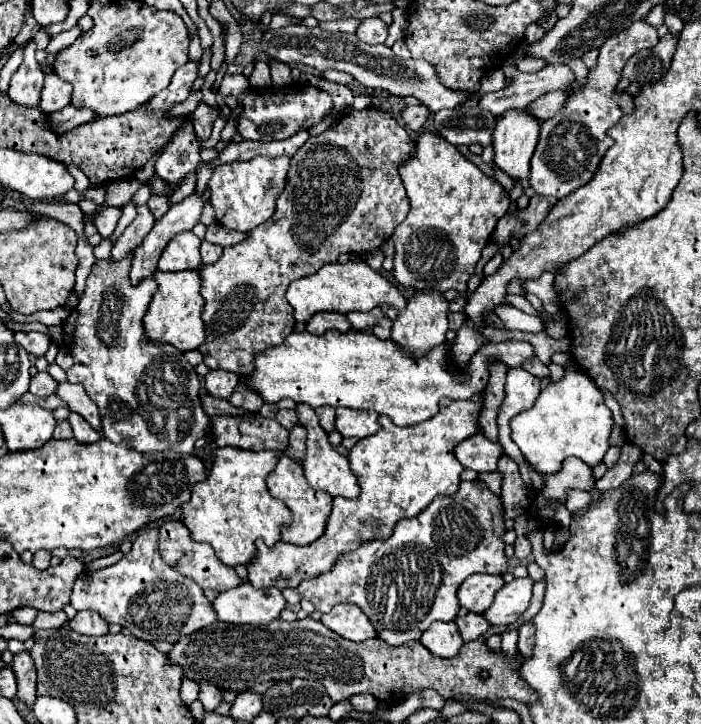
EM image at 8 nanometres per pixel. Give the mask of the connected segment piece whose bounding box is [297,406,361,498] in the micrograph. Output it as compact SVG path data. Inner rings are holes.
M297 406L297 414L299 414L299 422L303 428L307 428L307 456L303 460L303 468L305 468L305 478L307 482L315 488L315 490L325 490L331 496L345 496L345 498L355 498L361 488L357 484L355 474L349 468L349 460L345 456L341 456L337 450L333 450L333 446L329 444L327 432L319 426L317 414L313 408L309 406Z

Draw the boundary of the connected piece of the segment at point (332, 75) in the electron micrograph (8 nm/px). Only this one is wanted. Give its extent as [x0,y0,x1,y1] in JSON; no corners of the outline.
[322,70,354,85]

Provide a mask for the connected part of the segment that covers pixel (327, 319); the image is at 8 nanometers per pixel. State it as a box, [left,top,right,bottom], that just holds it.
[307,312,353,336]

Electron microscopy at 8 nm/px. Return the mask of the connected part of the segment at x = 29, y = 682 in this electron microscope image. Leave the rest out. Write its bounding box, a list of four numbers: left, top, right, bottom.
[11,650,37,708]

